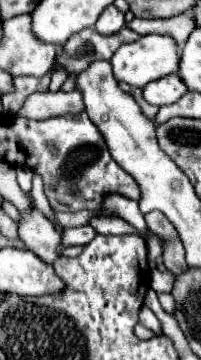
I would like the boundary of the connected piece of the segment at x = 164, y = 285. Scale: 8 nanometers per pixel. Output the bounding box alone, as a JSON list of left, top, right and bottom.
[150,269,172,291]

